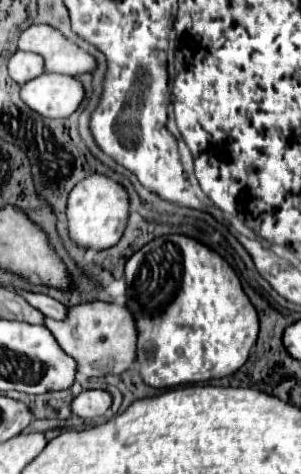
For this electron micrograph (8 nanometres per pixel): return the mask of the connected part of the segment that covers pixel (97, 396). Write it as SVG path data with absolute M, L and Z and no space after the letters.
M88 389L82 391L72 401L72 413L82 419L94 419L104 415L112 405L112 395L104 389Z

